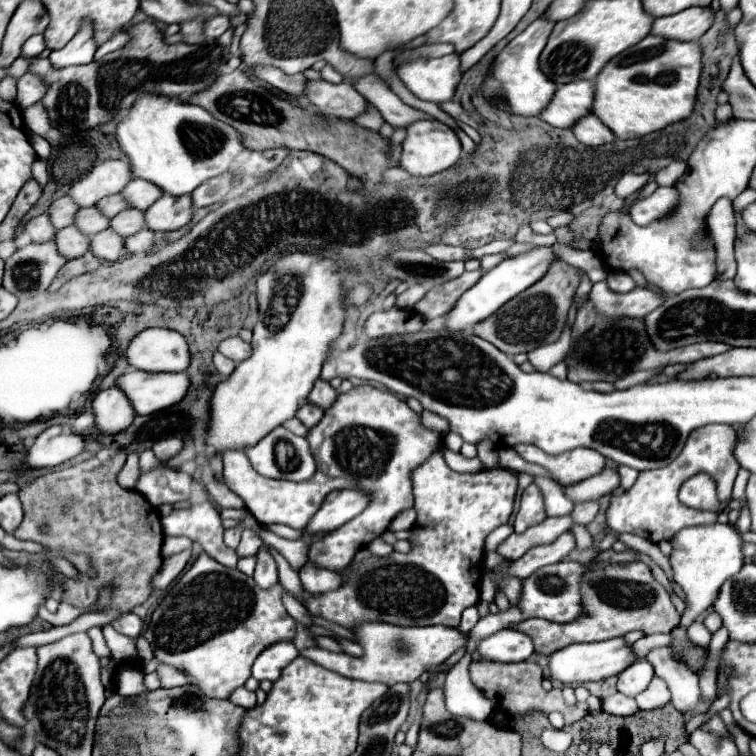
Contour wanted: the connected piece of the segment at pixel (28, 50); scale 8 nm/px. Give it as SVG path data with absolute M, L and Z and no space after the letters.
M36 34L36 36L32 36L32 38L28 38L28 40L24 42L24 46L22 46L22 56L34 58L34 56L38 56L44 48L46 48L46 46L44 46L44 36L42 36L42 34Z

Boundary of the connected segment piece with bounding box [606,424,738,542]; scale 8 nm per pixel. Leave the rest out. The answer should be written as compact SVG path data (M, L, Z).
M708 424L698 430L694 430L680 456L676 462L660 468L660 470L646 470L640 472L640 478L636 484L626 490L622 496L612 496L610 506L606 508L606 522L614 532L632 532L638 536L648 538L650 542L660 542L660 540L670 540L678 530L686 526L700 526L700 524L714 524L716 522L716 512L702 512L684 506L678 500L680 486L684 480L688 480L694 474L710 474L716 482L718 490L718 500L726 502L732 496L732 486L738 474L738 464L734 456L734 444L736 444L736 434L732 426L728 424Z

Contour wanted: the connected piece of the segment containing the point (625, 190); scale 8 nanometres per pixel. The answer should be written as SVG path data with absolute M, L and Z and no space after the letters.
M626 172L618 184L616 184L616 196L634 196L646 182L648 182L650 174L632 174L632 172Z

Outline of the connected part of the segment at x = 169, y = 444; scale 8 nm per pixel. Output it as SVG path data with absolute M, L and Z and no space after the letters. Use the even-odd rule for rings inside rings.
M168 436L168 438L162 438L162 440L154 442L152 450L154 450L154 454L156 454L158 460L168 460L168 458L172 458L176 452L182 450L182 440Z

